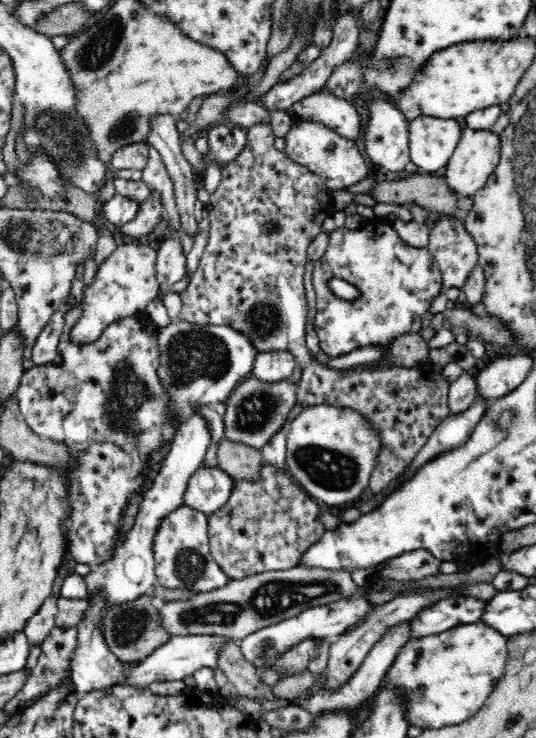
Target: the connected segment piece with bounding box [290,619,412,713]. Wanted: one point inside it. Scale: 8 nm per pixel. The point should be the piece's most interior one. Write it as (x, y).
(365, 681)

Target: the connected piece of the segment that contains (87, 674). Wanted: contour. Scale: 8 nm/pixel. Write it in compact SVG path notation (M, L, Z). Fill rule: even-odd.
M99 596L88 598L88 609L84 612L82 622L78 624L78 646L76 646L71 657L71 678L75 684L75 690L90 693L102 688L128 685L128 675L126 675L127 665L120 662L106 646L102 633L103 600Z

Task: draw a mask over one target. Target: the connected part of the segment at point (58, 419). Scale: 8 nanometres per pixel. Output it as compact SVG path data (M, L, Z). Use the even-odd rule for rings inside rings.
M79 304L73 305L71 309L63 312L65 318L64 330L61 334L57 356L52 362L43 365L34 365L29 369L25 369L22 378L18 383L15 395L19 404L19 410L22 412L30 431L34 432L38 437L47 439L60 445L66 445L68 449L69 463L56 467L56 471L60 473L62 479L66 479L66 489L68 489L68 512L67 523L65 526L66 539L67 539L67 554L74 563L87 564L95 566L110 560L114 555L117 546L119 545L118 536L122 530L122 518L126 514L128 504L134 500L134 496L144 495L151 486L149 482L149 469L153 455L156 455L161 449L169 446L176 437L179 426L177 426L177 418L173 413L173 406L170 403L170 395L168 395L168 387L162 383L160 375L158 375L158 366L160 366L160 347L158 347L158 328L156 324L152 324L150 317L146 310L140 314L130 316L123 316L121 319L115 320L106 326L102 334L96 338L95 341L89 343L78 343L72 339L73 328L81 317L81 306Z

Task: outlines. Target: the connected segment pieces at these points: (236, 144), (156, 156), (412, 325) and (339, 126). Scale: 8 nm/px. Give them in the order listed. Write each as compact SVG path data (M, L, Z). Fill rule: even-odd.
M216 124L205 131L211 153L209 158L223 160L224 162L234 161L246 144L246 133L242 127L229 124Z
M148 144L148 147L150 148L150 158L148 158L148 164L142 169L141 179L152 192L158 191L161 198L160 203L162 203L160 218L167 219L167 224L174 229L182 251L187 256L193 247L193 237L186 234L182 228L181 215L175 200L174 181L160 152L153 145Z
M374 216L363 220L360 228L340 227L328 235L324 254L313 262L313 286L316 292L317 313L313 326L319 338L321 351L332 358L348 354L365 344L389 344L406 331L418 333L421 327L418 321L422 318L433 298L442 288L442 275L433 256L426 247L413 247L400 238L398 231L390 220ZM341 278L359 290L359 297L345 300L328 289L327 280Z
M329 92L315 94L293 104L288 114L300 119L312 119L326 123L340 136L358 142L362 139L362 118L349 101L334 98Z

